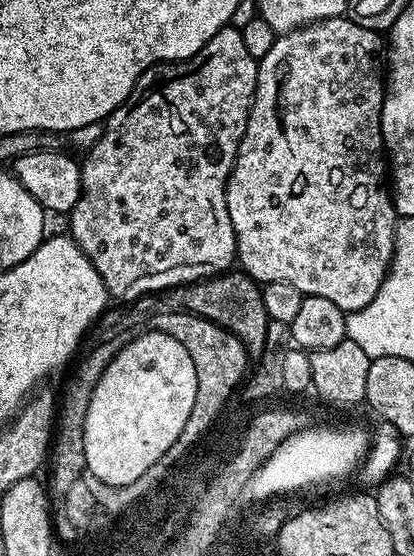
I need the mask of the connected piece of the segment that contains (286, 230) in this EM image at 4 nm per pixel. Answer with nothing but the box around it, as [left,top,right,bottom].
[226,17,396,313]

